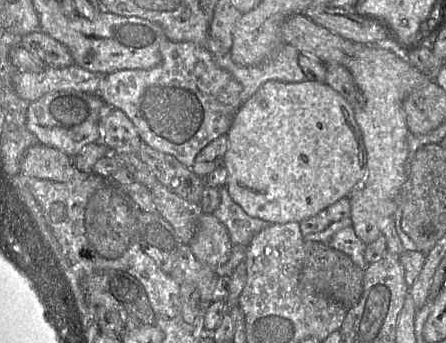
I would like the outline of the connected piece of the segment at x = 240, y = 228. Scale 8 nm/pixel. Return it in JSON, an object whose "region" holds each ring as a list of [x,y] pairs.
{"region":[[[223,186],[220,191],[220,204],[214,215],[226,227],[232,244],[228,261],[216,272],[218,275],[231,276],[236,267],[246,259],[246,252],[253,237],[265,229],[270,223],[249,216],[231,198],[228,188]]]}

